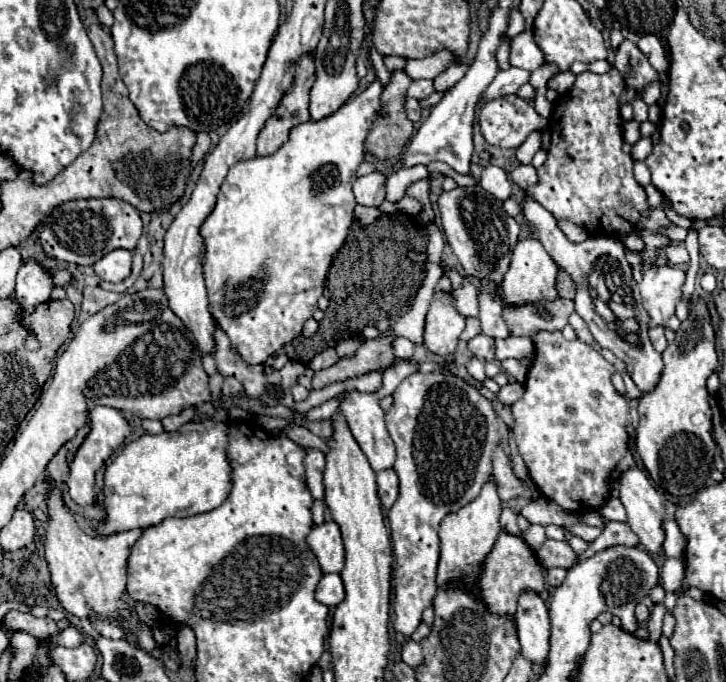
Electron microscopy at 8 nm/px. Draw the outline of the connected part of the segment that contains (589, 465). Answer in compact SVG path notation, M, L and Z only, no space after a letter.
M540 331L540 335L534 335L532 339L536 345L536 357L524 383L526 393L512 405L514 433L520 455L528 467L530 479L546 499L576 515L598 511L610 497L610 473L628 451L626 427L630 425L630 411L626 399L612 385L614 365L586 343L578 339L566 341L560 331Z

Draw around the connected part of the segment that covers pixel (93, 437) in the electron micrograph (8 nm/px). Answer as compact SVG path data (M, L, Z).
M94 407L90 411L90 423L92 423L92 431L84 439L84 443L80 445L80 449L78 449L78 453L76 453L76 457L74 457L72 465L70 465L70 477L66 481L68 493L70 493L72 501L78 503L78 505L82 505L82 507L96 503L96 493L94 493L96 473L98 473L98 469L104 467L106 459L114 451L118 451L118 447L130 435L130 423L126 421L124 413L120 409L114 409L114 407Z

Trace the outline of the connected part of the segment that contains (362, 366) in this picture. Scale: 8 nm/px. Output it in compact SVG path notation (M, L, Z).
M390 329L384 331L384 333L386 335L380 337L380 339L364 341L354 357L340 359L340 363L336 363L328 369L316 371L314 377L312 377L312 389L322 389L330 383L336 383L336 381L342 381L342 379L348 379L348 377L360 377L364 373L386 369L388 365L392 365L394 355L392 355L390 343L394 341L394 337L390 335Z

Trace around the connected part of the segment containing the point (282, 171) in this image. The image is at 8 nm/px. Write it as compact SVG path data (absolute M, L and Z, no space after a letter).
M374 81L332 115L292 127L290 141L274 155L236 163L220 187L216 207L200 229L206 249L204 279L212 317L226 331L234 349L248 365L266 363L268 357L302 333L304 323L318 309L328 267L342 247L354 219L356 199L352 195L352 181L356 181L356 169L366 155L364 139L376 117L382 115L382 89L384 85Z

